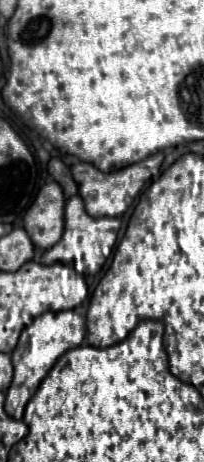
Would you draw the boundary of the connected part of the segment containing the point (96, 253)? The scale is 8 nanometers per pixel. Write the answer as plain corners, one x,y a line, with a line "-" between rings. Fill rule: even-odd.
79,195
71,197
65,204
65,224
64,232
59,241
59,245
47,249
43,253
43,263
67,263
67,265
73,265
79,275
95,275
101,271
101,267
105,265
107,257
111,255
113,247
115,247
115,241
117,241
117,233
119,233
119,219
117,217
91,217
87,215
85,207
83,207
83,201

